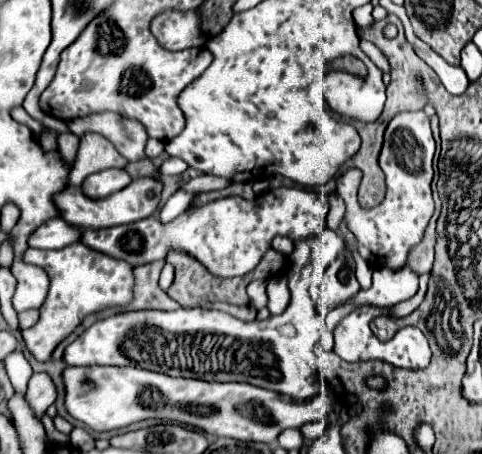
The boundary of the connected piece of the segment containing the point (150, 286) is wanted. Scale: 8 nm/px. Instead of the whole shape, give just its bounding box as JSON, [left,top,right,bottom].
[124,260,180,310]

